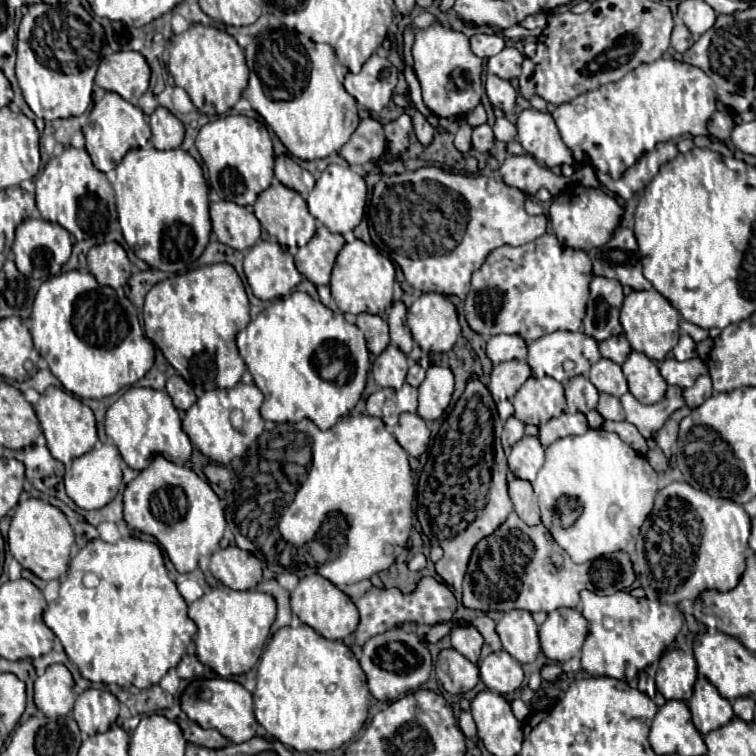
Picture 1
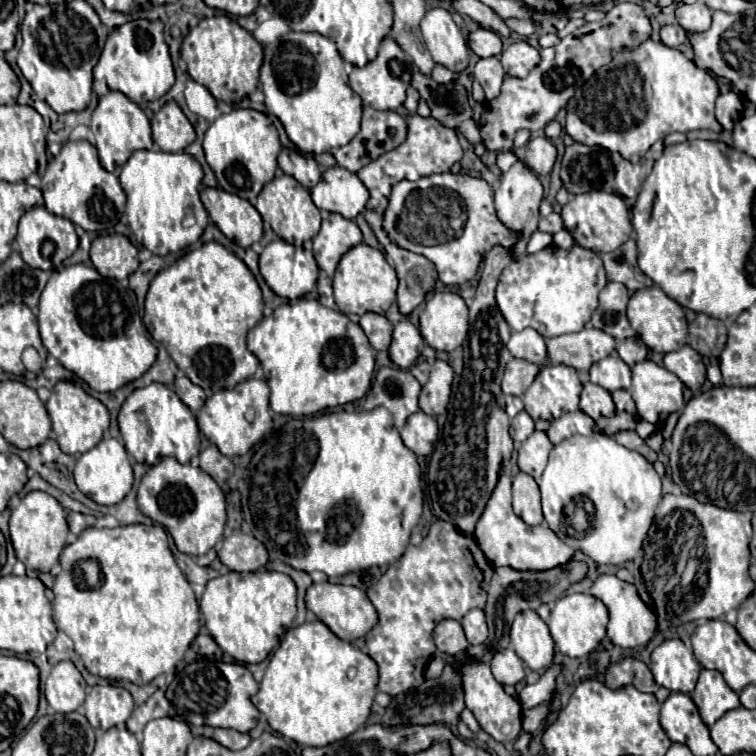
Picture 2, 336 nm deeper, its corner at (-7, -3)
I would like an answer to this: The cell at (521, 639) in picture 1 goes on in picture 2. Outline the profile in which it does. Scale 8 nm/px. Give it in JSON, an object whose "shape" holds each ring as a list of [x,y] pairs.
{"shape":[[[524,610],[516,616],[510,630],[510,640],[514,652],[524,660],[528,668],[538,672],[552,664],[554,642],[550,630],[534,610]]]}

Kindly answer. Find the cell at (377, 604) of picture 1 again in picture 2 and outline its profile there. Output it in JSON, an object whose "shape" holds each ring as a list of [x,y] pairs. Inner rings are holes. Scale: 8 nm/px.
{"shape":[[[436,520],[418,546],[410,544],[404,556],[388,566],[378,584],[368,588],[368,598],[378,610],[378,624],[368,632],[366,648],[368,656],[378,662],[380,668],[380,692],[396,696],[416,684],[416,662],[422,656],[432,656],[436,652],[432,638],[436,622],[444,618],[461,620],[466,614],[466,606],[468,610],[484,608],[492,572],[492,564],[488,564],[480,546],[476,546],[474,536],[460,534],[460,530],[444,520]],[[480,568],[488,568],[486,582]],[[466,586],[468,590],[464,590]]]}

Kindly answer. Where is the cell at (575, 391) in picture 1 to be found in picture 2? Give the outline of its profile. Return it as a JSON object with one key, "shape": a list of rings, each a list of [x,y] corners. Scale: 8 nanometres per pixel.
{"shape":[[[586,382],[580,394],[580,410],[594,420],[598,420],[600,416],[614,416],[614,402],[610,392],[598,384]]]}

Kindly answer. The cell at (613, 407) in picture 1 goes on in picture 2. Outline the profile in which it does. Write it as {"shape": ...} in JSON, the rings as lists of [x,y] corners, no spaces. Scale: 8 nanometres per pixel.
{"shape":[[[614,390],[612,398],[614,398],[614,404],[616,404],[616,412],[636,414],[636,406],[634,406],[634,400],[632,400],[628,390]]]}

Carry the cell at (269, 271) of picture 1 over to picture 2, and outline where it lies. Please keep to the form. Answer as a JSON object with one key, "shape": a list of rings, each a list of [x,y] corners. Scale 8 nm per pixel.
{"shape":[[[282,238],[272,240],[264,252],[260,254],[260,274],[264,276],[266,284],[282,298],[294,300],[294,298],[302,298],[304,294],[312,292],[316,288],[316,280],[319,276],[319,268],[316,266],[312,250],[307,250],[303,246],[292,246],[288,242],[284,242]]]}

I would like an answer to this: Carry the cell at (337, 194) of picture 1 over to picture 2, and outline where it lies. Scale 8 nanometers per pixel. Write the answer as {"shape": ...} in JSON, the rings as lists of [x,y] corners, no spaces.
{"shape":[[[342,166],[328,168],[312,188],[312,200],[320,210],[338,212],[344,218],[356,218],[364,212],[370,194],[362,180]]]}

